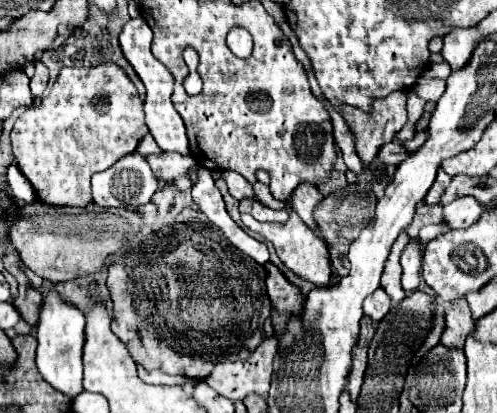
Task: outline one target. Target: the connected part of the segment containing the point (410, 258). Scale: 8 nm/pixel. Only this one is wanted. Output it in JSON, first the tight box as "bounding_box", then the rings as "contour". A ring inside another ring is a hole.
{"bounding_box":[401,236,423,290],"contour":[[[415,236],[409,240],[409,244],[405,246],[403,254],[401,254],[401,266],[403,266],[403,290],[417,290],[419,288],[419,268],[423,262],[423,246],[421,240]]]}

